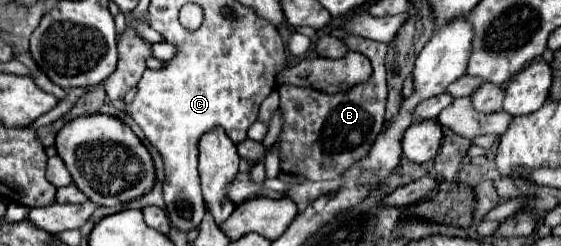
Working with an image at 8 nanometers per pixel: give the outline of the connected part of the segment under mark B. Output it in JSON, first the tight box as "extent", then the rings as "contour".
{"extent":[275,35,387,181],"contour":[[[349,35],[343,39],[353,51],[363,53],[371,65],[373,75],[367,83],[353,87],[349,93],[325,95],[315,89],[281,85],[281,117],[283,129],[275,141],[279,147],[281,171],[289,175],[299,175],[305,181],[323,181],[343,175],[345,169],[351,169],[353,163],[365,159],[377,135],[385,125],[385,103],[387,103],[387,81],[385,81],[385,55],[387,43],[369,41],[365,37]]]}

